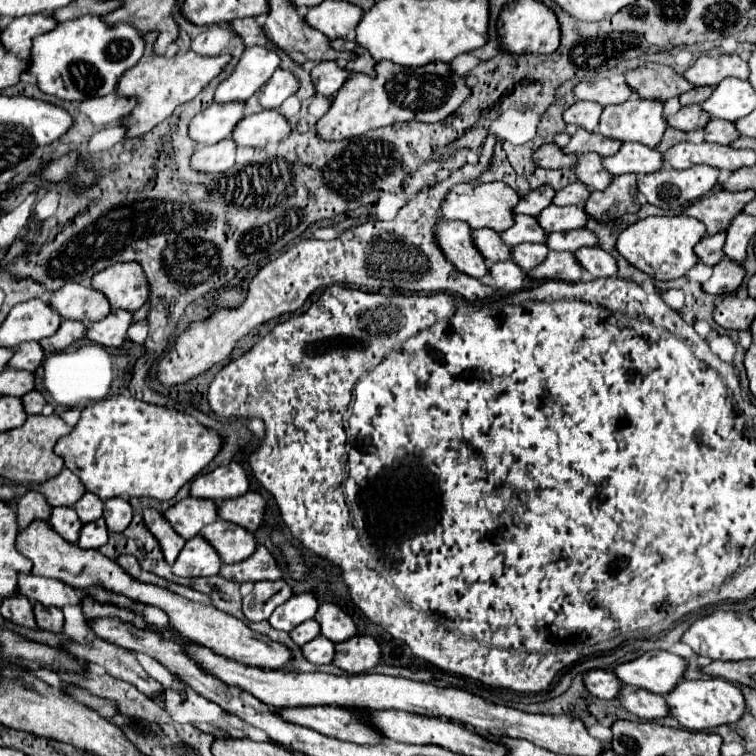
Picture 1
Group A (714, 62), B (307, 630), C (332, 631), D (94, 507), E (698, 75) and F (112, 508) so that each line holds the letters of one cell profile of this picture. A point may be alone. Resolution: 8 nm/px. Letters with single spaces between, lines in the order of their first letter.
A E
B
C
D
F

